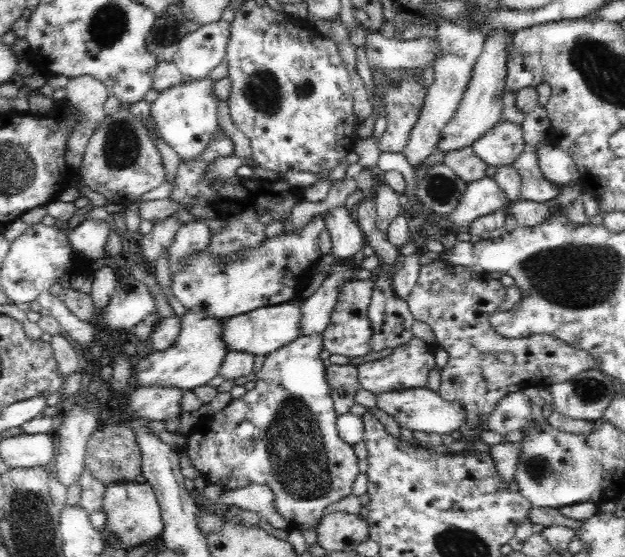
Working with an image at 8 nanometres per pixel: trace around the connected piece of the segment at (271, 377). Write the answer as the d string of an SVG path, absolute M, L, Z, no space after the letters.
M300 335L265 356L263 366L255 373L254 388L242 397L231 399L219 412L200 418L187 435L185 450L190 464L203 476L201 484L220 485L228 490L240 490L250 484L270 486L276 511L300 530L317 530L324 509L352 495L353 484L361 474L358 456L353 446L340 439L335 424L336 411L327 383L326 366L320 357L324 350L324 335Z

